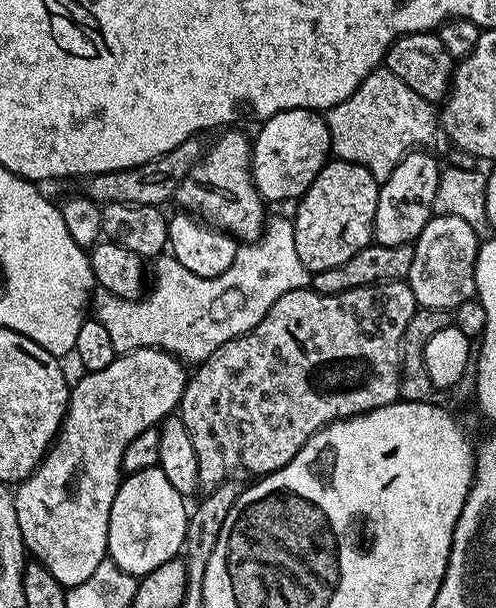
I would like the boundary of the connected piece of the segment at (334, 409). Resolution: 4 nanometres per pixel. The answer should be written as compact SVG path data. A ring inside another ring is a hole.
M404 280L381 282L378 286L363 286L353 290L341 290L338 294L320 294L311 288L291 290L286 292L286 296L274 300L274 308L266 312L263 320L250 333L222 344L222 348L218 348L205 362L199 363L191 371L178 407L178 417L182 420L182 424L186 424L186 432L190 432L190 441L194 443L194 456L198 456L200 490L207 492L218 488L235 475L232 473L236 469L245 470L246 473L252 474L251 476L272 474L278 468L290 464L290 460L298 456L306 440L310 440L310 436L314 436L314 432L318 432L323 426L328 426L331 422L337 422L343 418L357 418L360 414L377 410L397 401L400 398L400 360L404 333L406 324L410 324L417 309L414 292Z

